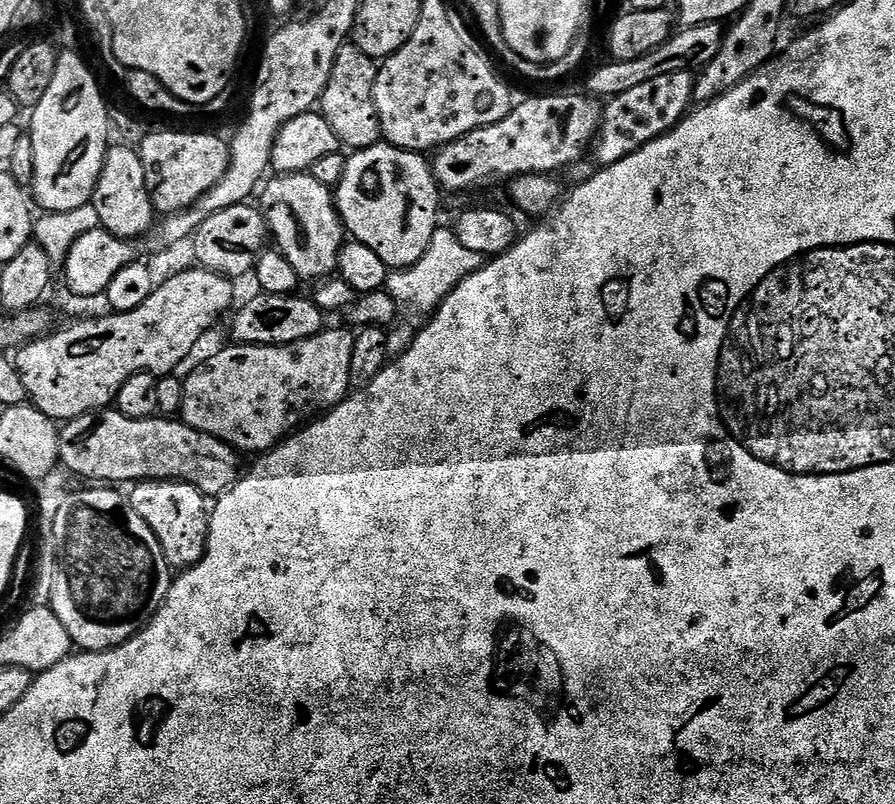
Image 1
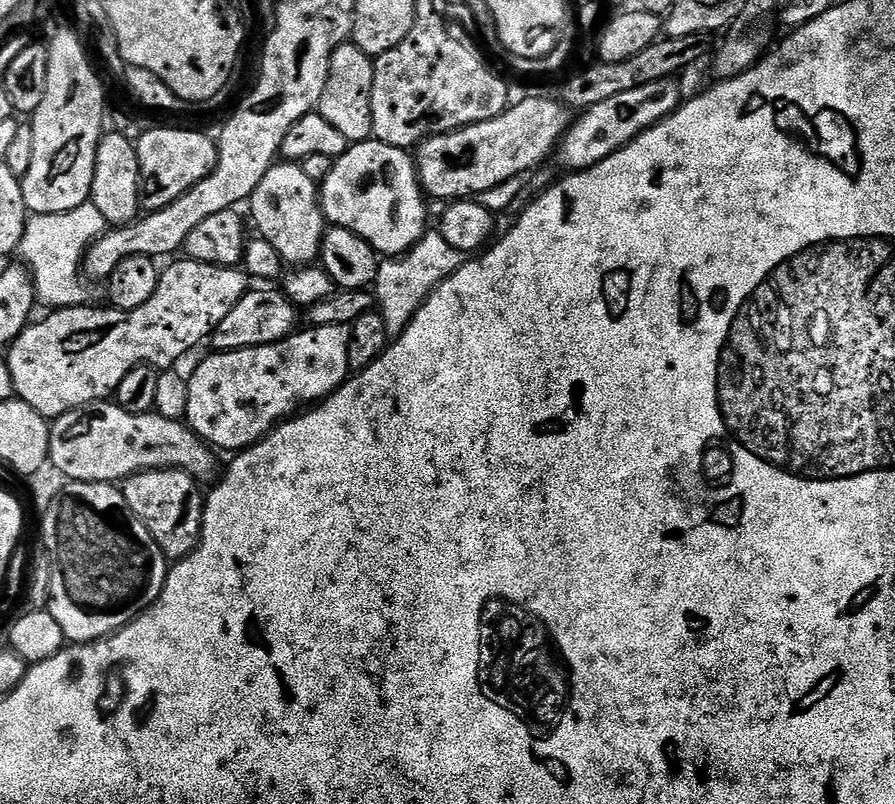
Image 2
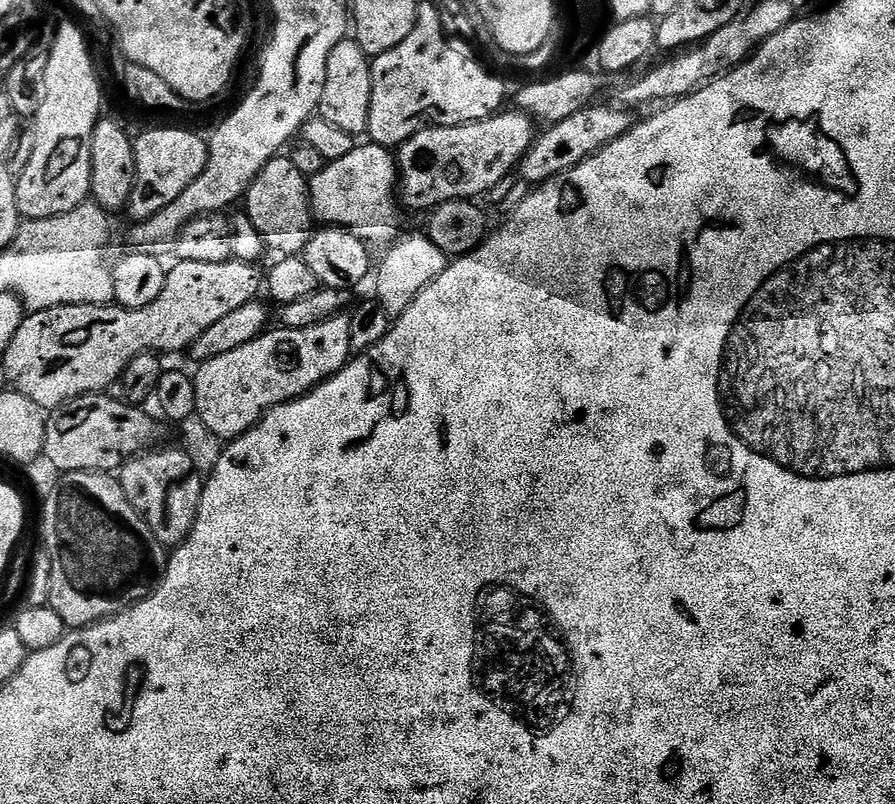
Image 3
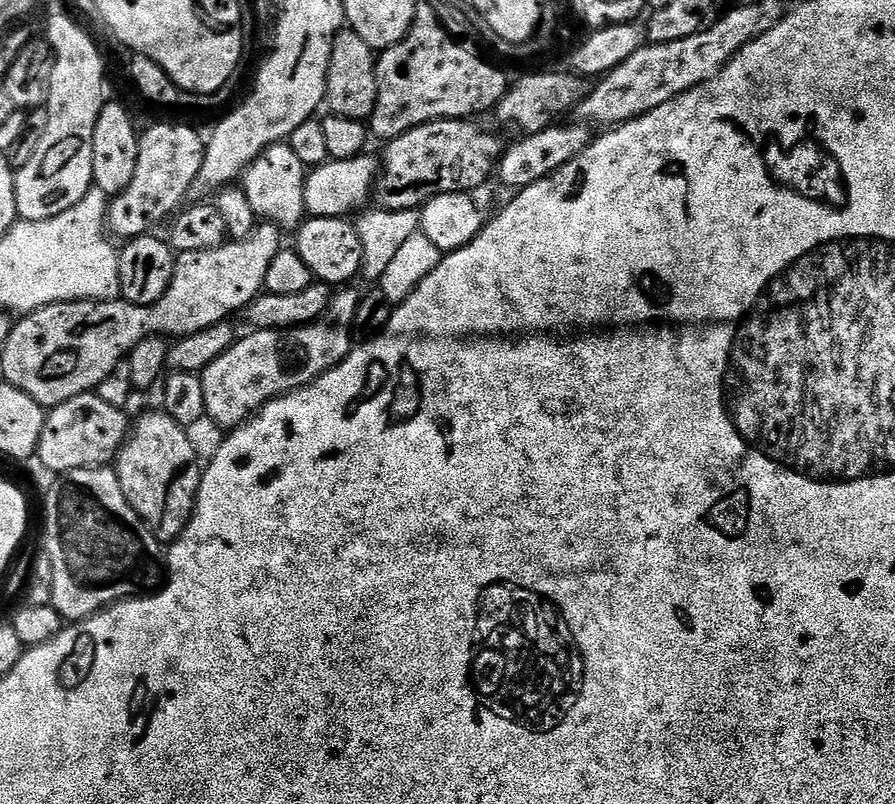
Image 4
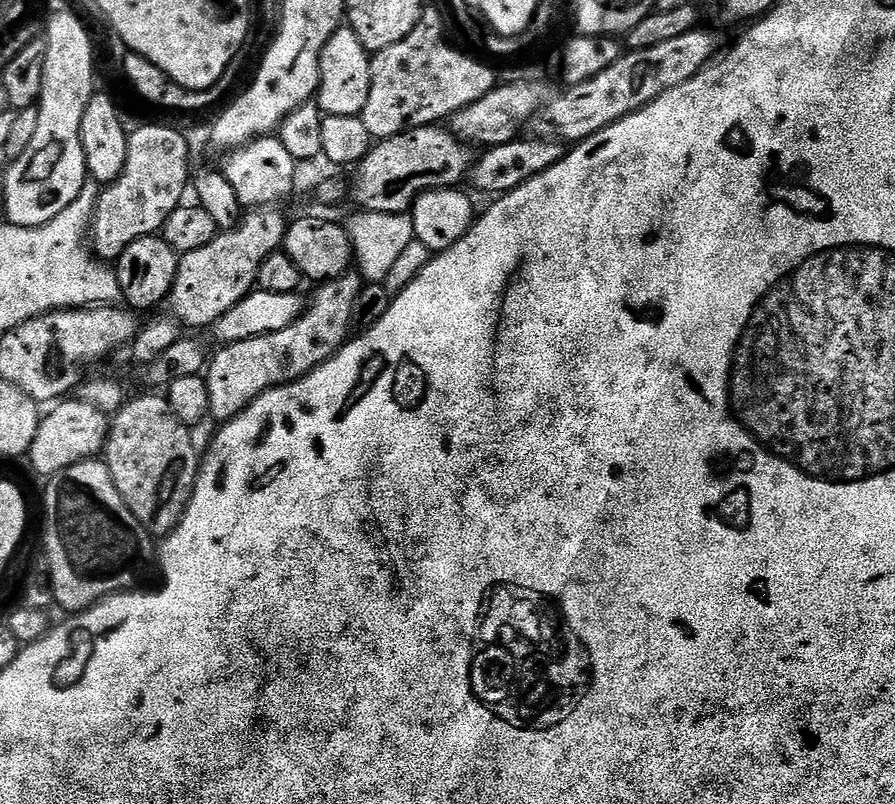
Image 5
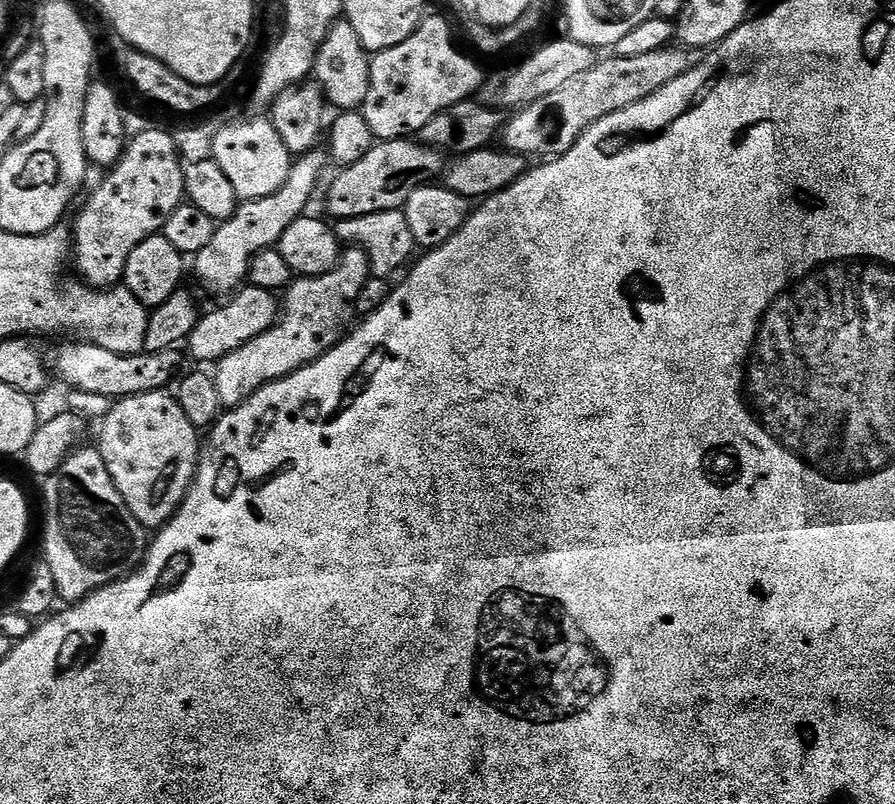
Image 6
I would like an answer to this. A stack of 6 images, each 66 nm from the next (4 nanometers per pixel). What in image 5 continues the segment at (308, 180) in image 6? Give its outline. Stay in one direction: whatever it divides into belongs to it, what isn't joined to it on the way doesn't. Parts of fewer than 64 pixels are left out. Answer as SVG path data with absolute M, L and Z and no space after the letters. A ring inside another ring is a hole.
M280 210L249 211L235 228L221 231L202 250L190 250L179 257L166 308L185 329L207 329L230 306L242 302L242 298L254 291L259 268L268 256L281 251L284 235L288 233L289 217L276 211Z

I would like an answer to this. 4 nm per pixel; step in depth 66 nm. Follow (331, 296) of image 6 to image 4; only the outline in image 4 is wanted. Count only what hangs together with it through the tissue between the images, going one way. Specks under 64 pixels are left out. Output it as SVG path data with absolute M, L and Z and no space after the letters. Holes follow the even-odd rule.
M344 286L333 295L328 311L323 317L312 324L305 324L302 328L285 328L283 332L249 331L249 336L244 336L235 341L230 350L222 354L200 376L202 392L205 395L204 415L212 419L223 430L231 430L245 424L250 417L256 415L265 404L275 400L278 396L285 396L288 392L297 392L312 381L317 380L324 372L329 372L337 364L344 361L354 347L351 323L360 305L361 293L355 292L352 286Z

